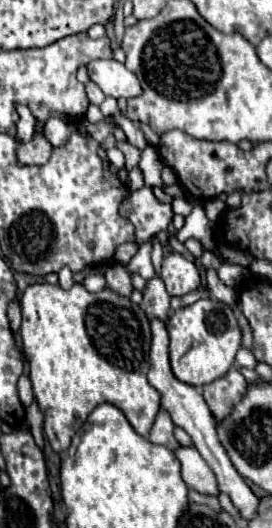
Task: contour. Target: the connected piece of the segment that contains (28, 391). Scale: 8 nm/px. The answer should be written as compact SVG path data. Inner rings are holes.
M26 374L20 376L20 380L18 380L18 390L20 390L20 400L22 400L22 404L24 404L24 406L30 406L32 400L34 400L34 396L32 396L32 386L30 386L30 380L28 380Z

